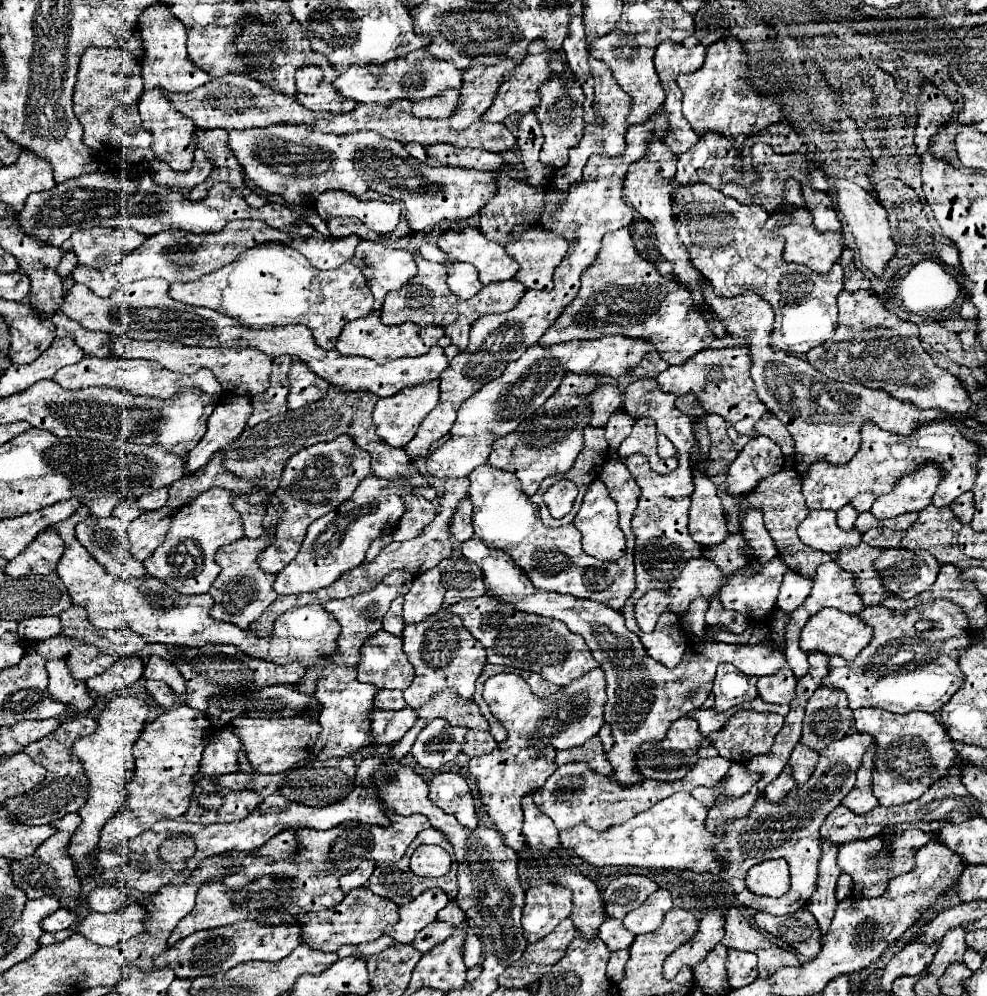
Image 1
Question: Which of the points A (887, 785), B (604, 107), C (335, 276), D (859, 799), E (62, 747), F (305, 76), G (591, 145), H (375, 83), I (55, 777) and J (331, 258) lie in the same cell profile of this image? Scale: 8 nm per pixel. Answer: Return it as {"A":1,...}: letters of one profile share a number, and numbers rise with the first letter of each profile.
{"A":1,"B":2,"C":3,"D":4,"E":5,"F":6,"G":2,"H":7,"I":5,"J":8}

